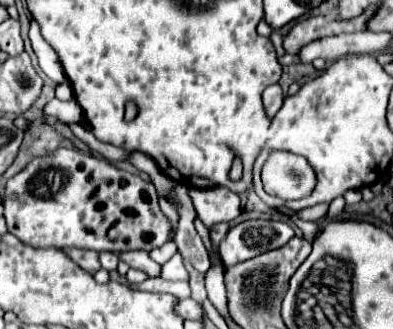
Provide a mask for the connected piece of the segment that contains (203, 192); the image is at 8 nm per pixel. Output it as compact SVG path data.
M225 187L189 189L189 195L193 199L197 217L203 221L208 230L221 221L233 221L235 217L241 215L239 195L227 191Z

